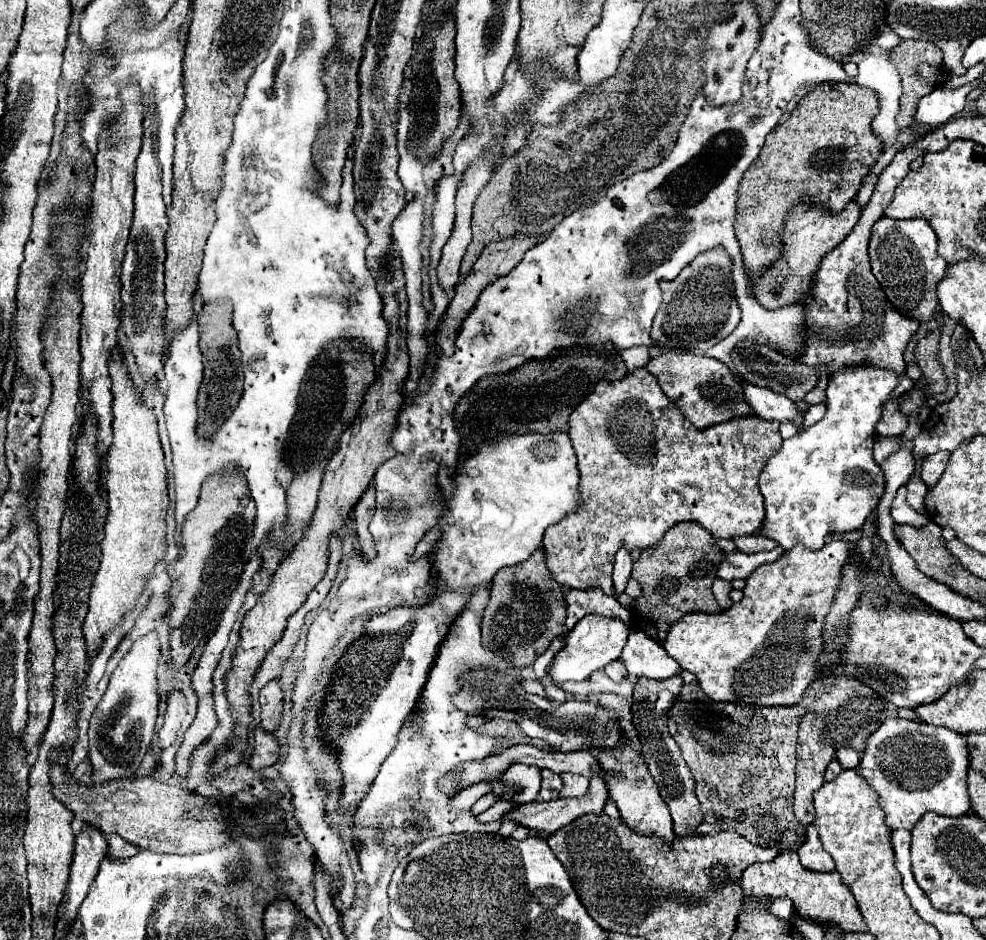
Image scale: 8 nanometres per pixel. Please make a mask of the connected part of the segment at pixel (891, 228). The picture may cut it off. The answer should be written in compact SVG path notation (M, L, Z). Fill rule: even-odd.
M882 216L870 236L870 262L872 262L872 274L880 282L884 294L896 306L898 312L918 318L920 322L926 322L934 316L938 298L936 298L936 286L940 278L944 278L944 270L948 264L938 256L936 252L938 238L930 224L926 220L890 220Z

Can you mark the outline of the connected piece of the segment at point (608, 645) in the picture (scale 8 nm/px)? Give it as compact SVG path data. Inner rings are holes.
M586 616L582 618L574 630L568 632L564 648L556 654L554 668L550 672L550 678L554 682L580 682L588 678L594 670L604 668L612 660L618 660L622 654L622 648L626 646L628 638L628 626L620 618L602 618L602 616Z

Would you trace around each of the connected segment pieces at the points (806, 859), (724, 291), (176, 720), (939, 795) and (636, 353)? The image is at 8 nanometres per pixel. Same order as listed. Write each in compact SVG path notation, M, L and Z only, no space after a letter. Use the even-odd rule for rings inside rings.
M816 824L806 828L806 842L798 848L798 856L800 856L802 866L812 872L832 872L834 870L832 858L824 852L824 848L818 840Z
M722 248L700 254L674 280L662 280L660 288L662 306L654 316L652 338L666 348L708 350L740 322L740 310L734 300L734 284L730 278L730 258Z
M170 690L166 694L166 710L164 710L164 722L162 728L158 730L158 740L156 740L156 752L162 752L164 748L172 746L182 720L186 716L186 696L180 690Z
M888 718L870 738L868 746L860 758L858 772L866 778L868 786L876 790L880 808L884 810L884 824L890 830L912 830L914 824L922 818L926 812L936 812L940 816L964 816L970 812L970 802L968 802L968 784L966 784L966 774L970 766L970 756L968 756L968 742L966 736L960 736L948 728L938 728L938 726L928 726L924 722L910 722L904 718Z
M636 346L636 348L628 348L628 350L622 350L620 352L624 362L626 362L626 368L632 372L634 368L644 368L648 362L650 362L650 352L646 346Z

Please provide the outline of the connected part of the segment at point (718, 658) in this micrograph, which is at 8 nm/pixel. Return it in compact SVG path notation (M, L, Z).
M834 540L830 544L826 544L822 550L812 552L804 546L794 546L792 550L786 550L784 556L776 562L770 564L762 564L760 568L754 570L752 576L748 576L746 580L746 588L744 588L744 598L736 604L732 604L728 610L720 612L720 614L704 614L704 612L690 612L684 618L680 618L676 624L670 626L670 632L666 636L666 640L662 642L662 648L668 652L668 656L672 656L684 670L692 672L700 684L700 688L704 690L704 694L716 702L746 702L746 704L758 704L758 706L792 706L798 704L802 700L804 690L808 688L808 684L816 678L816 660L818 654L822 652L822 626L824 626L824 618L830 610L832 598L838 590L838 582L842 576L842 568L850 558L850 542L844 540Z

